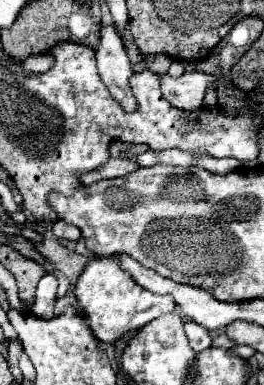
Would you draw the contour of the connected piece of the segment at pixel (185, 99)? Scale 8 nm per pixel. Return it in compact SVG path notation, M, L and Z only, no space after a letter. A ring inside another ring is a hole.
M184 73L178 79L172 79L170 75L162 75L162 95L178 109L196 111L204 105L204 95L208 87L214 87L218 91L218 75L206 75L206 73Z

